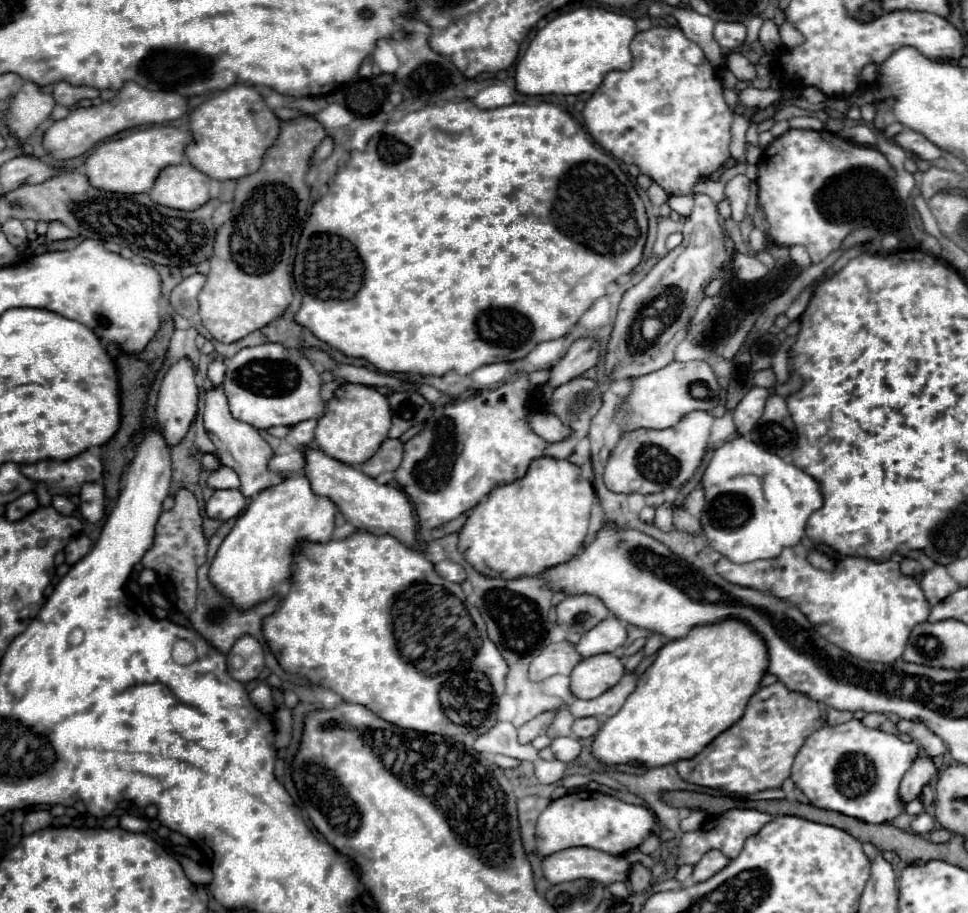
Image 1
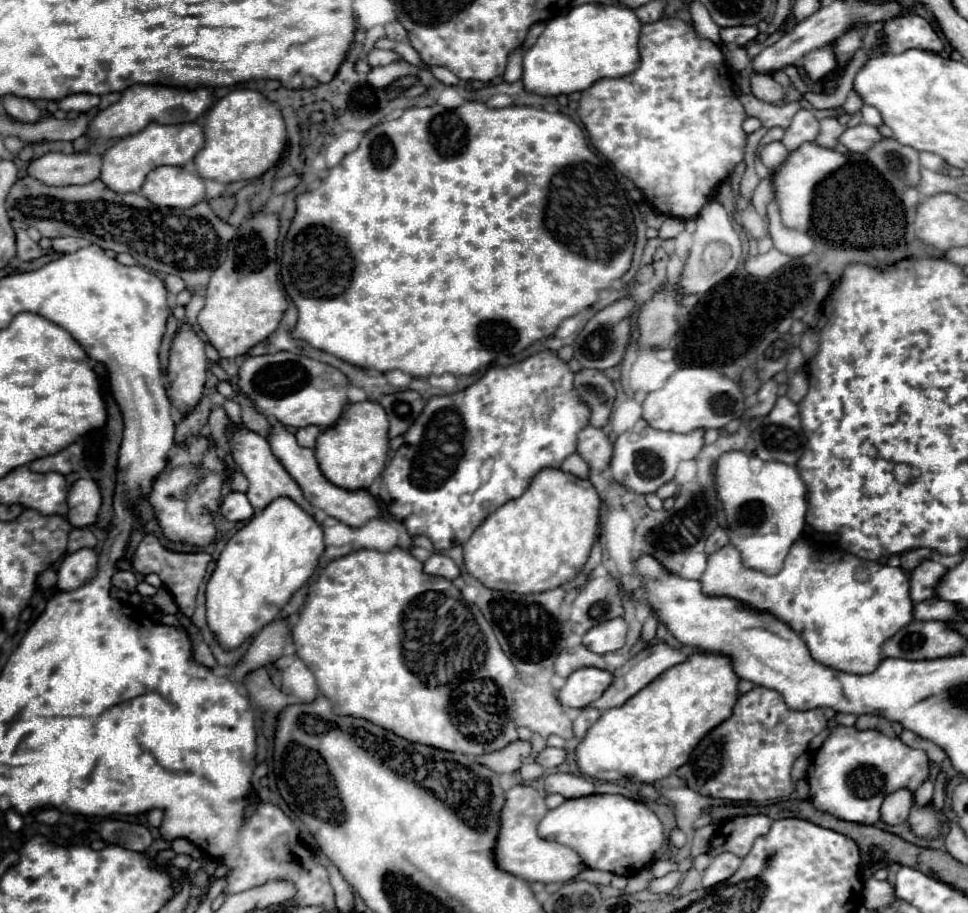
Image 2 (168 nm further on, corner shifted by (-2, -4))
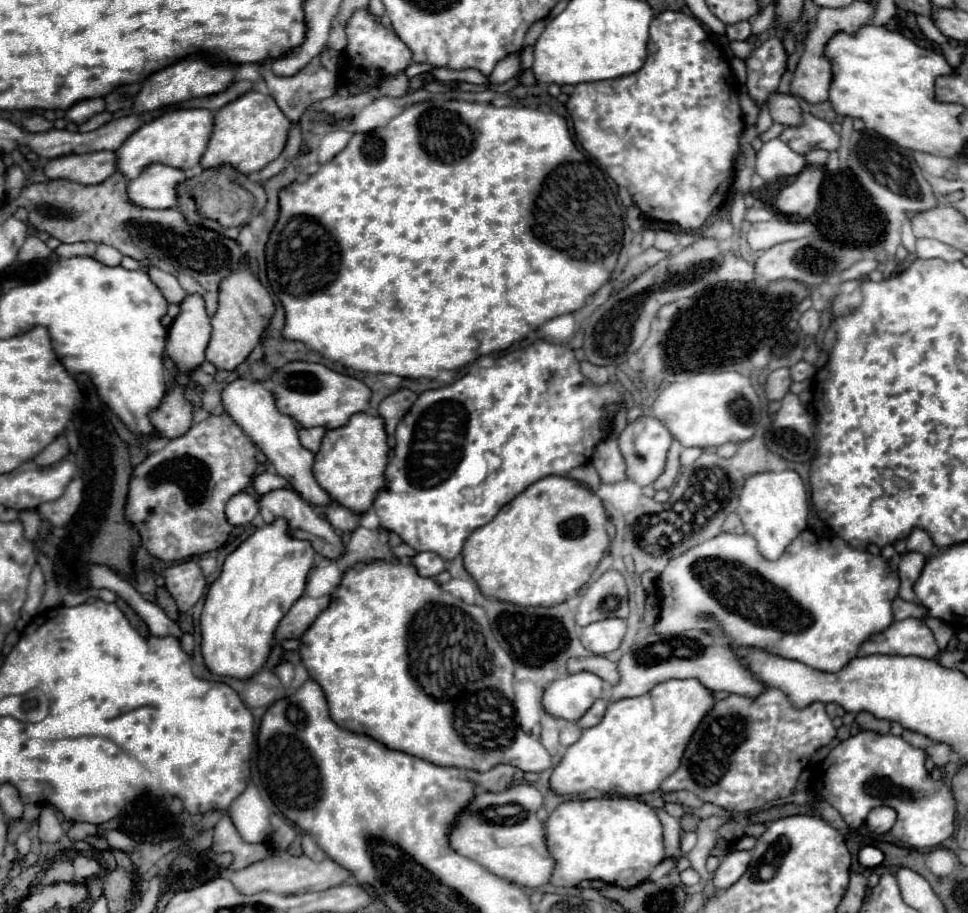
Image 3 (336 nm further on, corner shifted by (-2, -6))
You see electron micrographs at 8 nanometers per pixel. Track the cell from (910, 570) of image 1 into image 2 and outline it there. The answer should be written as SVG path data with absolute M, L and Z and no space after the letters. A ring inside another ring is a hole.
M911 549L911 551L905 551L901 555L901 569L913 571L917 565L921 565L921 561L927 561L929 557L931 557L929 549Z

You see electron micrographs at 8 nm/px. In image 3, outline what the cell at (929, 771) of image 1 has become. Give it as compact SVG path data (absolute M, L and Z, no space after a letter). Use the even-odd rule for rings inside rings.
M877 807L873 809L867 819L865 819L865 825L871 833L875 835L881 835L881 833L887 833L895 823L895 811L889 809L889 807Z

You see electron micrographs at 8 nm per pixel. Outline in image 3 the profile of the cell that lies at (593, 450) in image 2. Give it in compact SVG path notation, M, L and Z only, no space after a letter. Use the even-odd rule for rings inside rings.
M605 439L597 445L593 457L591 457L593 467L597 469L599 477L603 483L617 483L617 481L625 481L627 479L627 465L625 459L619 451L619 445L615 439Z

